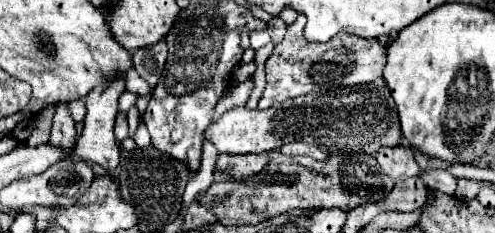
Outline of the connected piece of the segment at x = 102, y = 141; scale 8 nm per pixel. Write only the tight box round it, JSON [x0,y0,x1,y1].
[74,79,124,171]

